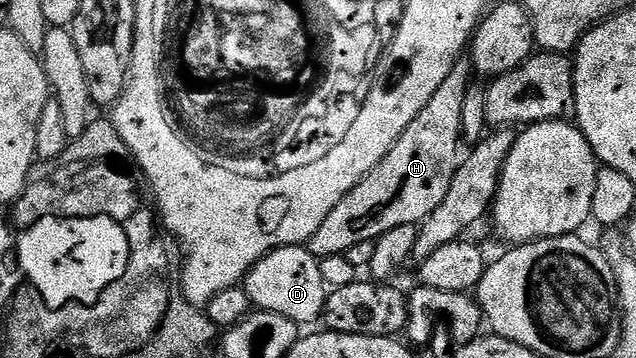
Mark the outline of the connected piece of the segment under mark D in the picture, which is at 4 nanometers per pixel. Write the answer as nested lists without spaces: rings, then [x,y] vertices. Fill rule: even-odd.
[[[308,247],[273,249],[254,266],[243,281],[250,305],[262,312],[283,314],[283,318],[291,318],[298,326],[306,326],[312,320],[320,321],[327,295],[323,274],[319,274],[320,265],[320,259],[311,255]]]

